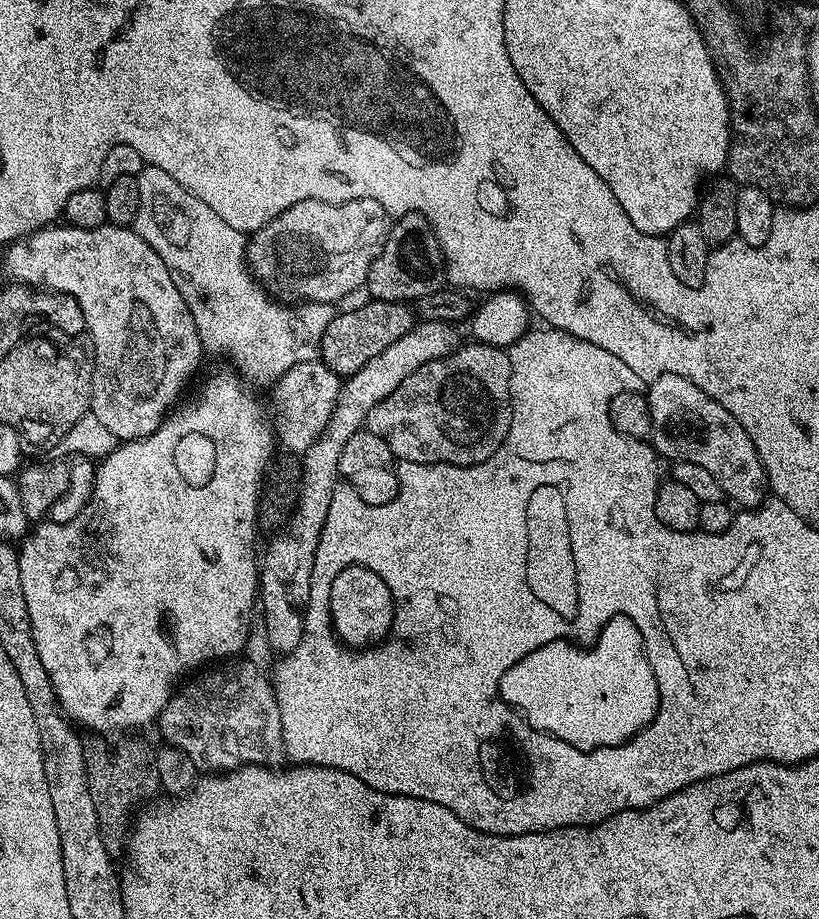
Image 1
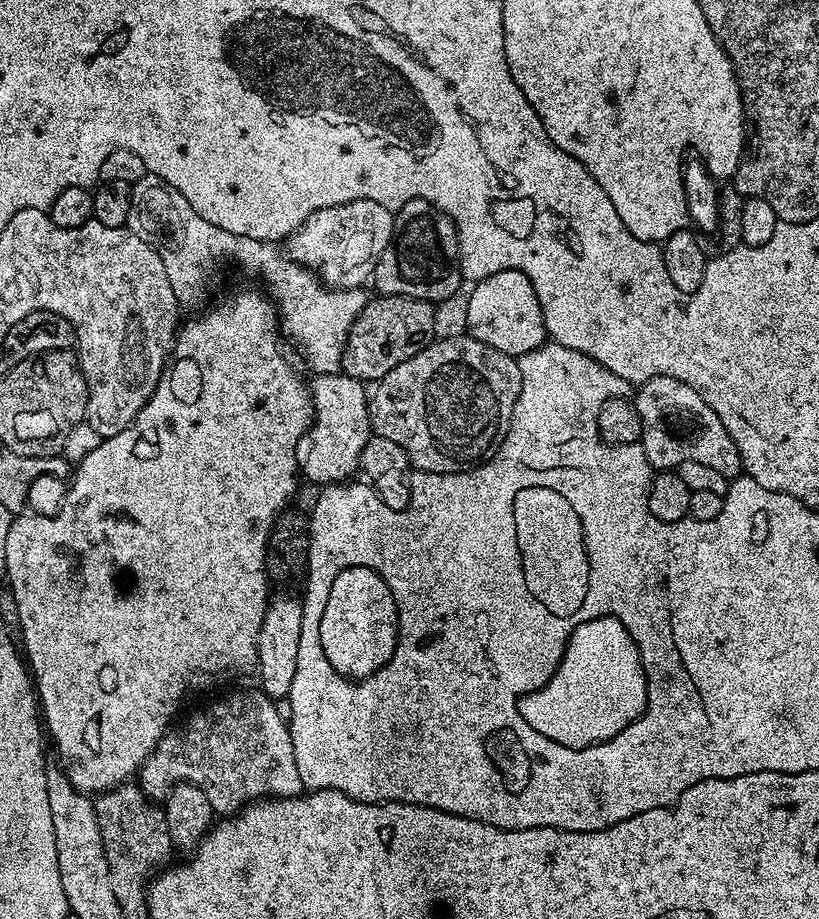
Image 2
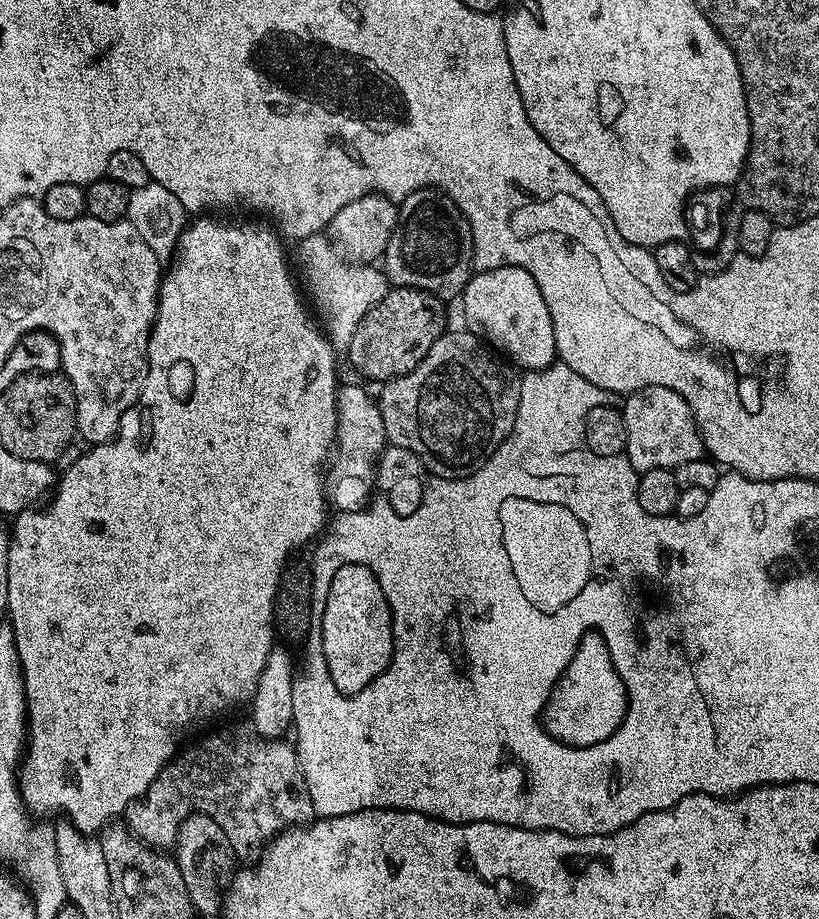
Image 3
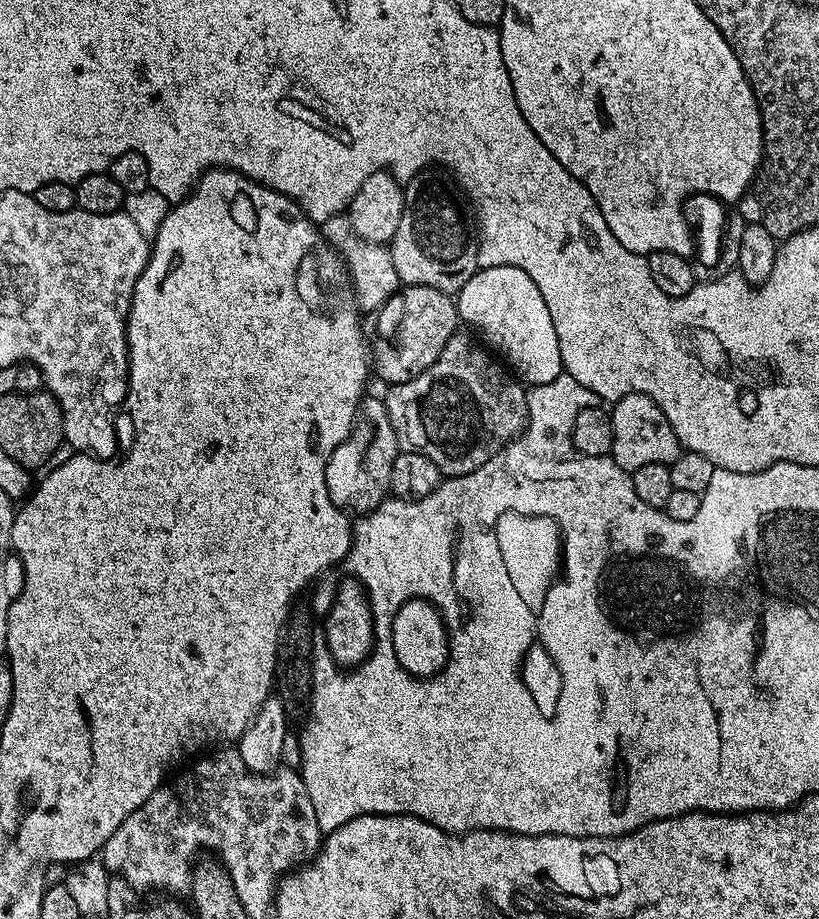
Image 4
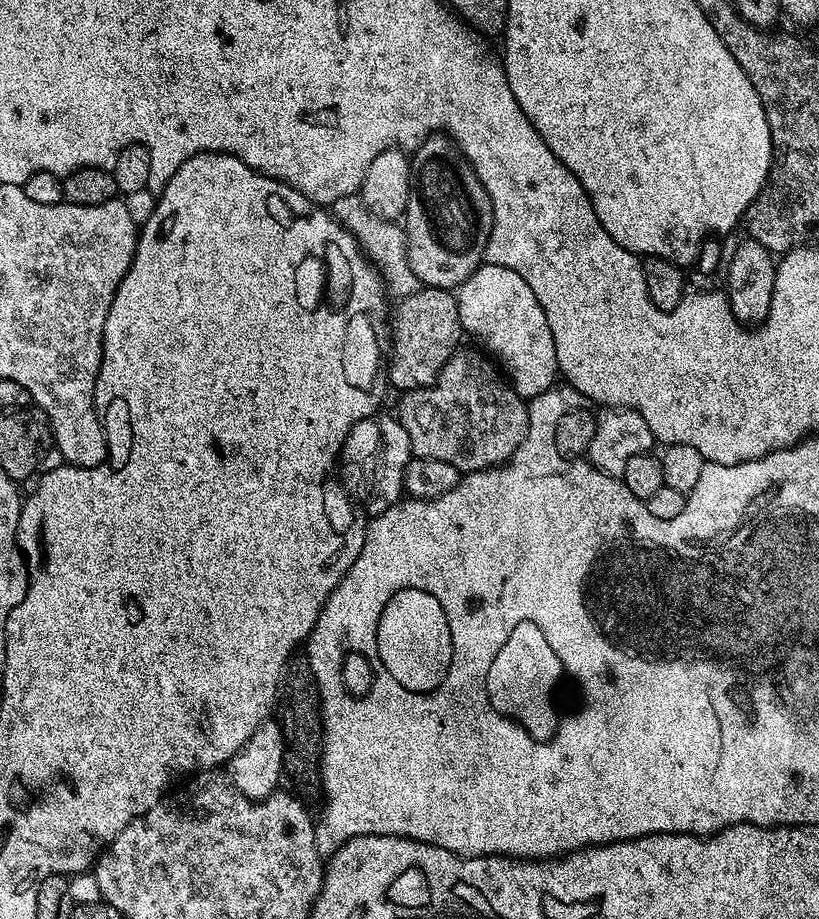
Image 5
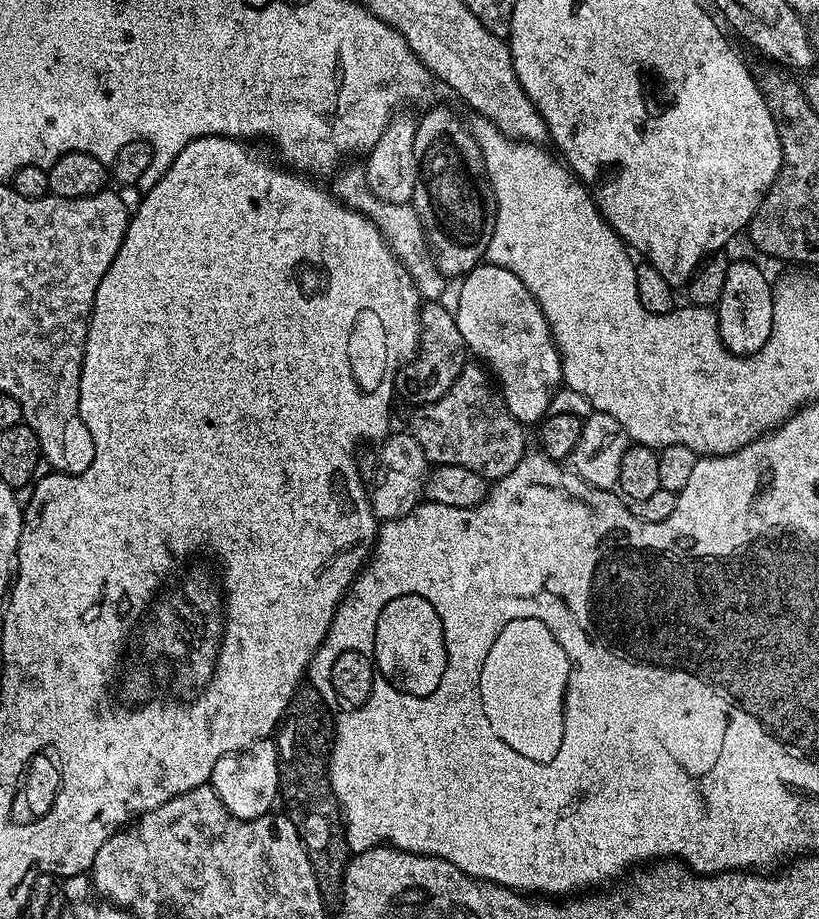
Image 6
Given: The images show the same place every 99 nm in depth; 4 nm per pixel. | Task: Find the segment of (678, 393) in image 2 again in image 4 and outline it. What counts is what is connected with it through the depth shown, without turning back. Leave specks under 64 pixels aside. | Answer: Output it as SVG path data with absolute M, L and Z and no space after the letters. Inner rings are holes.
M631 392L611 405L612 450L615 464L622 466L629 474L638 470L638 466L651 464L673 464L682 451L678 438L662 410L646 394Z

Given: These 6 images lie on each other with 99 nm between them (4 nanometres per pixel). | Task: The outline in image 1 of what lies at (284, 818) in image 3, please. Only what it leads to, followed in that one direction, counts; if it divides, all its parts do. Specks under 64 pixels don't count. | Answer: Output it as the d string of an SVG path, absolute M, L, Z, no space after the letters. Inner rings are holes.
M228 662L208 671L212 670L198 677L193 684L185 683L166 702L158 721L158 729L164 735L163 743L185 752L196 763L197 769L208 774L233 772L235 768L247 764L261 764L263 768L283 765L286 757L282 742L282 718L278 714L273 681L256 668L239 668L236 662Z

